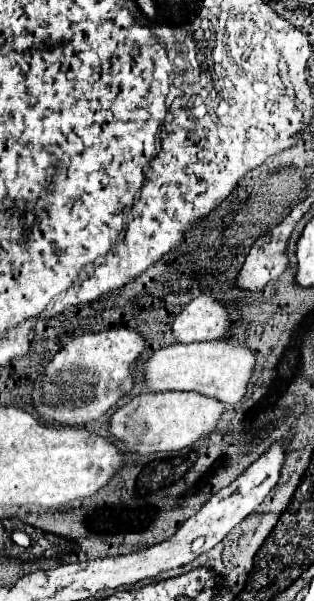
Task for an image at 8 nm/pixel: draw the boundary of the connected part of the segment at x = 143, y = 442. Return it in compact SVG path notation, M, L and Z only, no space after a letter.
M145 392L121 406L109 422L109 432L131 452L147 456L153 452L171 452L195 444L217 430L225 406L209 396L195 392Z

